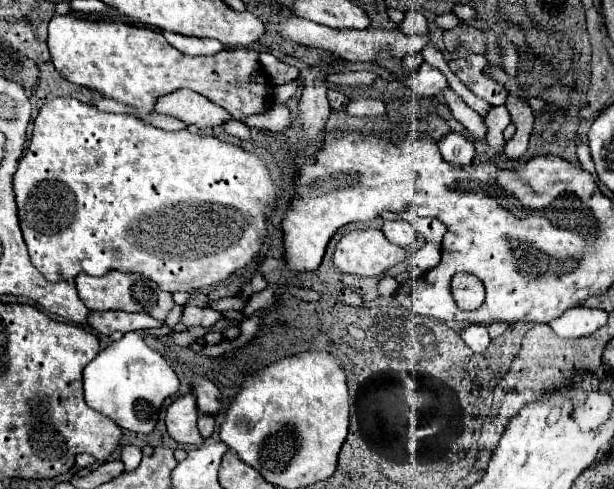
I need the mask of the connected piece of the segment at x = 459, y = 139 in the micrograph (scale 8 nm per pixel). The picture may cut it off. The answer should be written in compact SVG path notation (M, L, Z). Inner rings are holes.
M460 133L444 135L438 141L438 147L442 157L454 165L470 165L470 161L474 159L474 143Z

